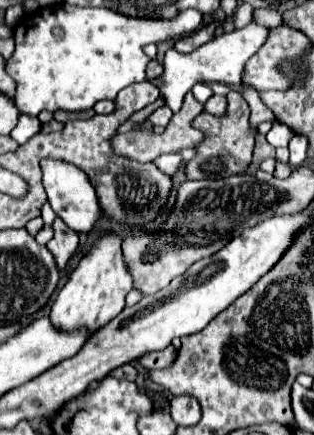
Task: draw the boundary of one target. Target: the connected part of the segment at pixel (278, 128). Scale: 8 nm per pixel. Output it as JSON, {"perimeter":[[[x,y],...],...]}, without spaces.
{"perimeter":[[[273,121],[273,127],[271,127],[271,131],[267,133],[267,141],[273,145],[273,147],[287,147],[287,143],[289,143],[289,139],[293,137],[295,133],[287,127],[287,125],[283,125],[283,123],[279,123],[279,121]]]}

